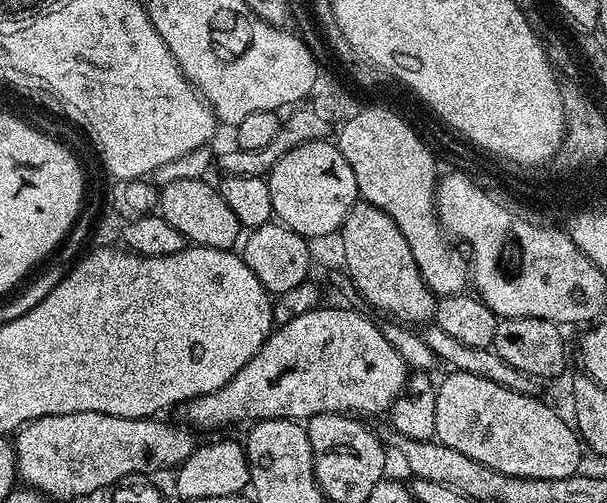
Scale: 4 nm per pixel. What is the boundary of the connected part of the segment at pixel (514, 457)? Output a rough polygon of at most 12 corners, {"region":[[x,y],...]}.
{"region":[[448,371],[434,439],[506,476],[569,478],[578,432],[539,396]]}

